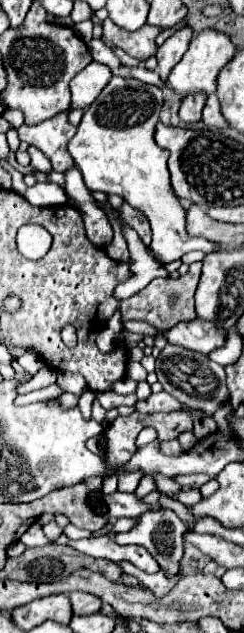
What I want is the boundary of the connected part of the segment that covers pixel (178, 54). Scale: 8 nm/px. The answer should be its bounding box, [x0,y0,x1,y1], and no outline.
[158,26,194,80]

